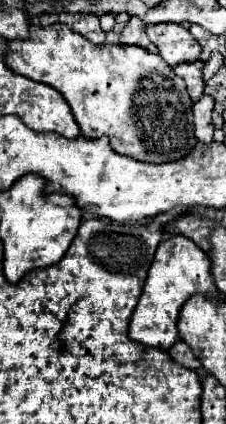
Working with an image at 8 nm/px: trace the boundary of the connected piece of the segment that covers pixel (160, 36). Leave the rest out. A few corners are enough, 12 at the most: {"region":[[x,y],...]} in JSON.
{"region":[[149,25],[169,67],[193,63],[201,45],[181,25]]}

